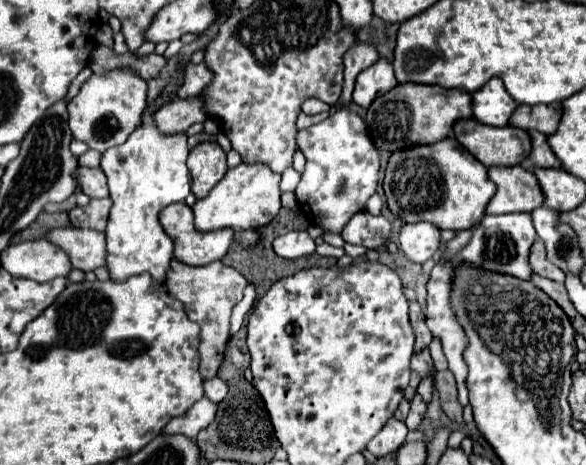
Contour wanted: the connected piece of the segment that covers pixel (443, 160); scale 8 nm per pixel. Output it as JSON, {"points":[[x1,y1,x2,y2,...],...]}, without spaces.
{"points":[[455,138,393,152,387,160,383,190,389,210,403,222,425,220,441,230,455,232,479,224,487,202,495,194,495,186,487,176,487,168,469,152,465,152]]}

